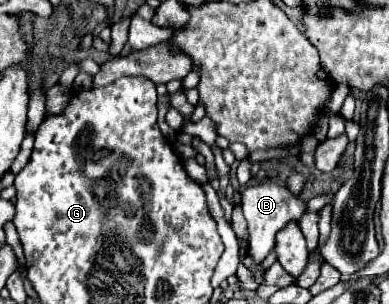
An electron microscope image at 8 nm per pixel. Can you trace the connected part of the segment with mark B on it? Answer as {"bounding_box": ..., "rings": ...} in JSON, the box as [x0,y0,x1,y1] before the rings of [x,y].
{"bounding_box":[241,182,307,264],"rings":[[[259,182],[253,186],[247,186],[241,192],[243,202],[243,214],[249,222],[249,242],[251,242],[251,256],[255,264],[261,264],[263,258],[273,250],[275,246],[275,234],[287,226],[291,220],[299,220],[307,208],[307,202],[289,194],[287,188],[279,186],[277,182]]]}

